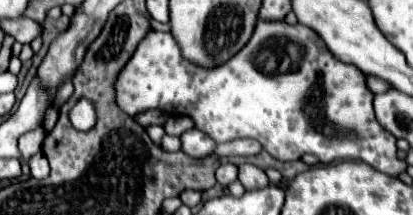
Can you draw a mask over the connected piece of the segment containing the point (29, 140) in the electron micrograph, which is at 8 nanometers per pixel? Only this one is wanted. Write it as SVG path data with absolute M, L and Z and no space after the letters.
M39 127L31 132L20 136L18 140L18 148L20 150L23 163L28 164L30 158L42 150L43 140L46 132L43 127Z

